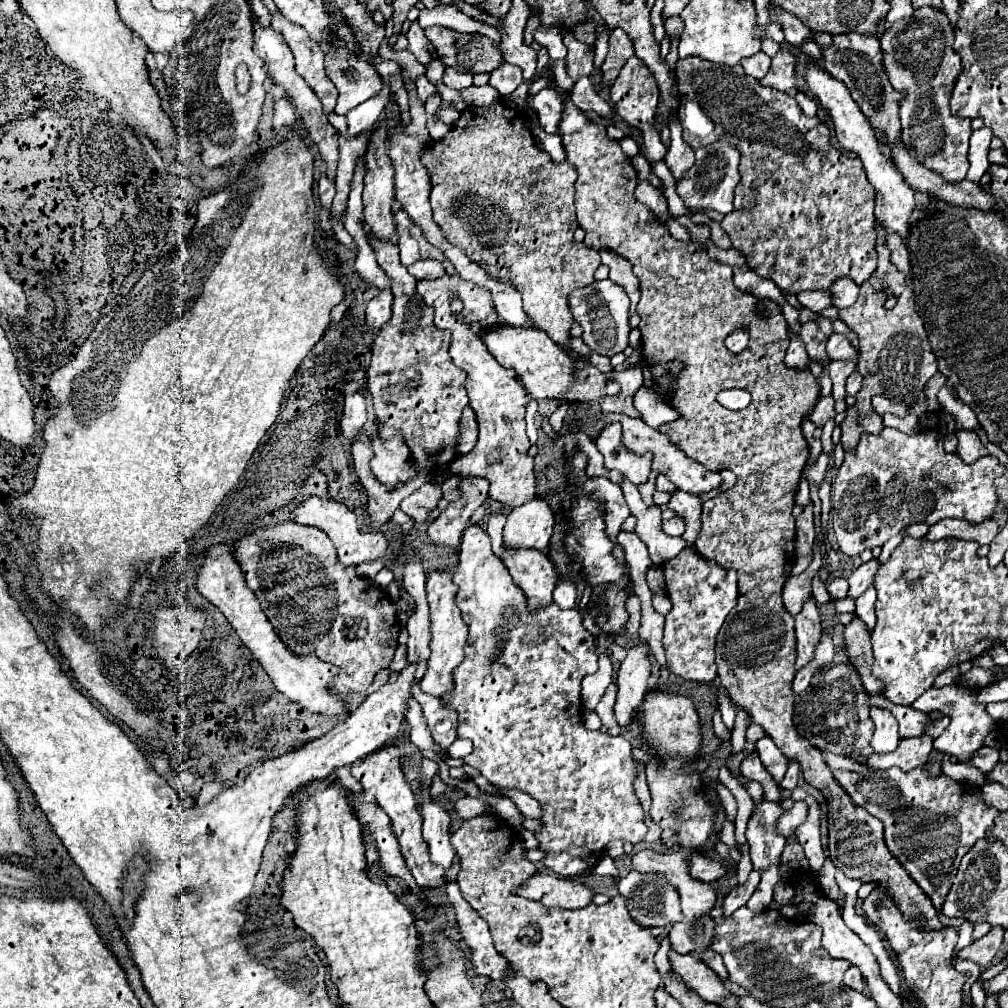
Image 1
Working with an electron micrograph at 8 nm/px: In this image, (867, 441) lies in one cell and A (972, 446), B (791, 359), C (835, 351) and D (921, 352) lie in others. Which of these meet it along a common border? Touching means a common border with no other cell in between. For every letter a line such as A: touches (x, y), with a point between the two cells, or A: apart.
A: touches (972, 462)
B: apart
C: apart
D: touches (861, 435)

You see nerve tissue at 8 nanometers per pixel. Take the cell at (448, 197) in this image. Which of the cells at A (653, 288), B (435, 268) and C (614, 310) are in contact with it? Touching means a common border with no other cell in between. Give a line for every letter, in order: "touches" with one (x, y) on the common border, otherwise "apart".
A: touches (574, 191)
B: apart
C: touches (568, 300)

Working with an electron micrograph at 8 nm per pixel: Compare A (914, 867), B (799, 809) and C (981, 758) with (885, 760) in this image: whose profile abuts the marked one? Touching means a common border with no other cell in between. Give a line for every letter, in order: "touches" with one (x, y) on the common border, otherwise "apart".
A: touches (897, 766)
B: apart
C: apart

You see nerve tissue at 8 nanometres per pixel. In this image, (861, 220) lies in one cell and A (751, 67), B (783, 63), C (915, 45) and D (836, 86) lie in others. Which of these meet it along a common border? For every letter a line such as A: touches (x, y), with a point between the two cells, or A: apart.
A: touches (747, 73)
B: touches (771, 87)
C: apart
D: touches (867, 180)

